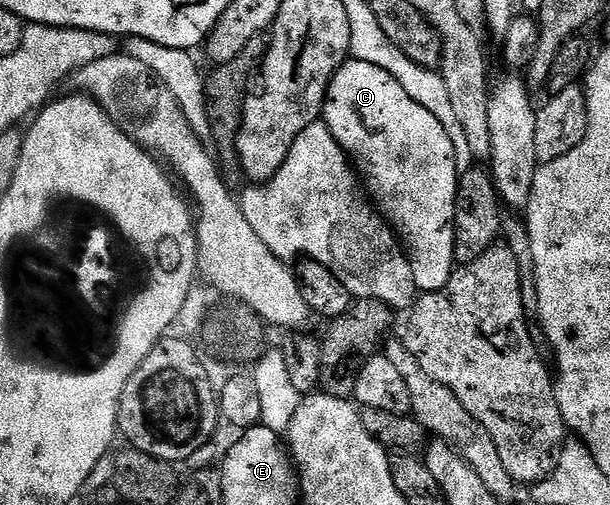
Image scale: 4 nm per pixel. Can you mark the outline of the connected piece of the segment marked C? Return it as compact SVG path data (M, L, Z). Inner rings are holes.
M354 60L344 62L343 67L333 76L327 89L327 98L323 101L321 118L353 163L362 185L369 191L375 209L383 215L407 251L416 291L445 288L457 269L455 197L461 171L455 167L453 140L449 140L449 132L445 132L441 120L417 104L417 100L413 100L413 96L409 96L409 92L405 92L405 88L401 88L393 76L389 76L389 72L373 64Z

